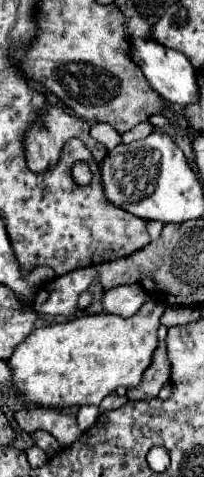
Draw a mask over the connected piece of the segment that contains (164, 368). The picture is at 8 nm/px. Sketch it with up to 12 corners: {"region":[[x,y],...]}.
{"region":[[158,343],[140,387],[128,389],[130,401],[154,399],[170,383],[166,343]]}

